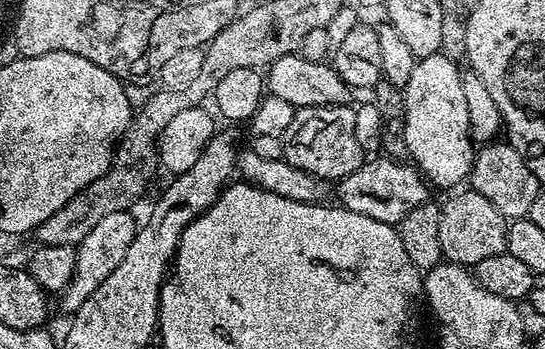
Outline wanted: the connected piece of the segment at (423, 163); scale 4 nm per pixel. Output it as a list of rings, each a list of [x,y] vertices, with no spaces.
[[[444,53],[417,58],[414,74],[402,89],[406,101],[404,136],[408,153],[416,170],[433,188],[459,188],[463,184],[460,182],[463,179],[465,182],[472,173],[474,143],[468,129],[466,97],[462,94],[464,75],[456,66],[457,60]]]

